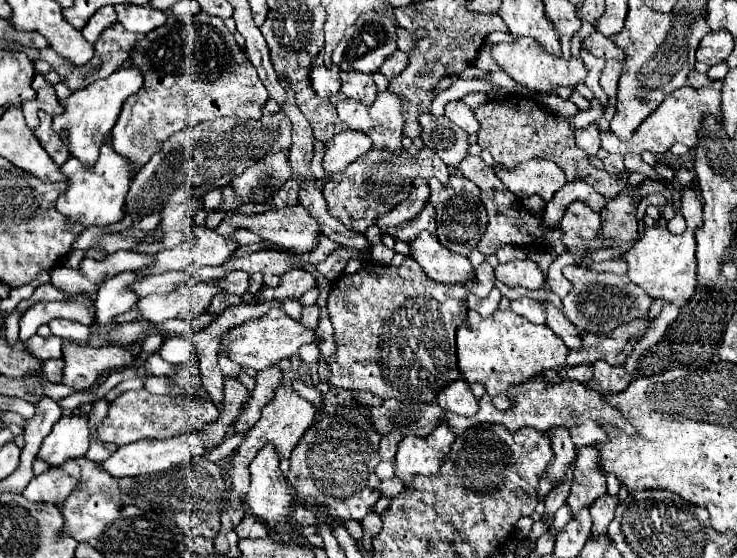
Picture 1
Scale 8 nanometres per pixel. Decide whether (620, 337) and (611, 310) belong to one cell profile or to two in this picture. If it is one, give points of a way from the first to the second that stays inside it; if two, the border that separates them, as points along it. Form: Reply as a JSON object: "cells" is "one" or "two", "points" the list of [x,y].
{"cells":"two","points":[[583,332],[609,333],[615,328],[627,324],[627,322],[647,317]]}

